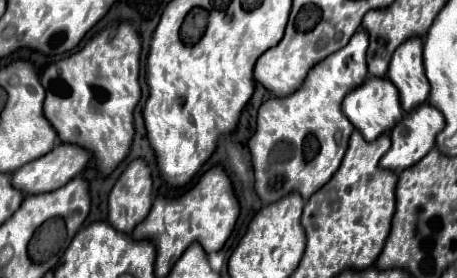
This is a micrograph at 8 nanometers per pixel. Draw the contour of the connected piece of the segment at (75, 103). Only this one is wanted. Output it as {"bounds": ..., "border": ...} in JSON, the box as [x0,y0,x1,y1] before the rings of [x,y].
{"bounds":[41,23,141,177],"border":[[[117,23],[95,35],[83,49],[49,65],[41,73],[47,91],[45,117],[61,143],[75,143],[89,151],[95,169],[107,177],[127,155],[133,141],[133,109],[141,97],[139,85],[141,41],[133,25]]]}

